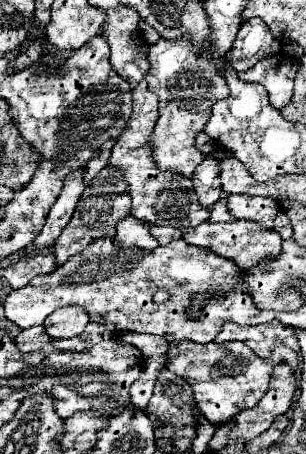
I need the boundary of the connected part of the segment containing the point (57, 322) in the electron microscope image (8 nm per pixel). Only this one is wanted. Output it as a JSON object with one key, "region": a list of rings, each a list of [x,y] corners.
{"region":[[[67,306],[65,312],[55,312],[51,318],[43,322],[47,334],[51,338],[71,338],[81,334],[81,330],[89,324],[89,314],[81,306]]]}

